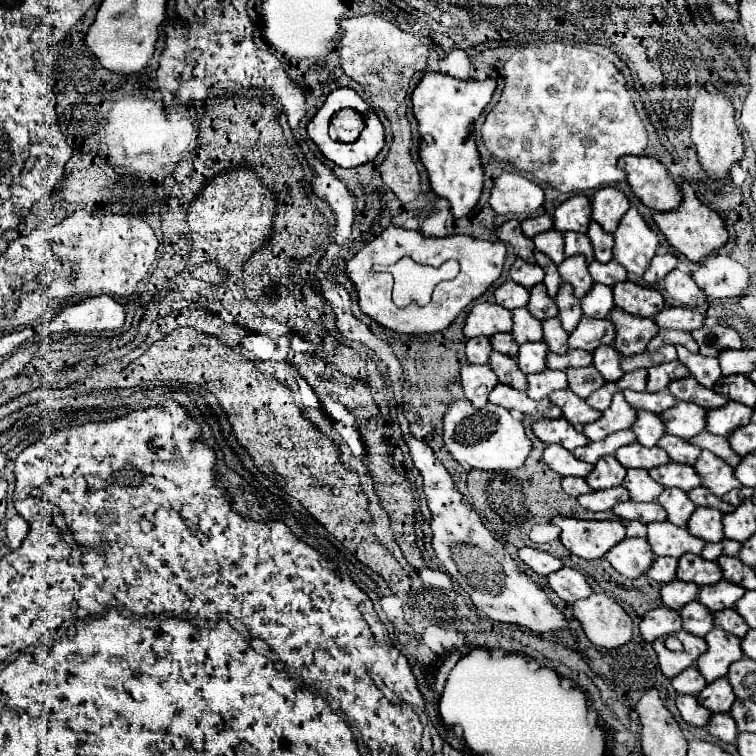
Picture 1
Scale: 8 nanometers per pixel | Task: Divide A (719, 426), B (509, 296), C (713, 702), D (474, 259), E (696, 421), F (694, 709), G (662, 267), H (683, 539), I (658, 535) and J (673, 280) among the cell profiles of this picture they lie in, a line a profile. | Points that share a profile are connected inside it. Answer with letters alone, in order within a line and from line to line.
A
B
C
D
E
F
G
H I
J

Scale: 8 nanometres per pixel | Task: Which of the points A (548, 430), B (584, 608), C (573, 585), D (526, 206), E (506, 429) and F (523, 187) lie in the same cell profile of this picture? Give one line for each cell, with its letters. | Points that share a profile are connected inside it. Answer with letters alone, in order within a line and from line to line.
A
B
C
D F
E

